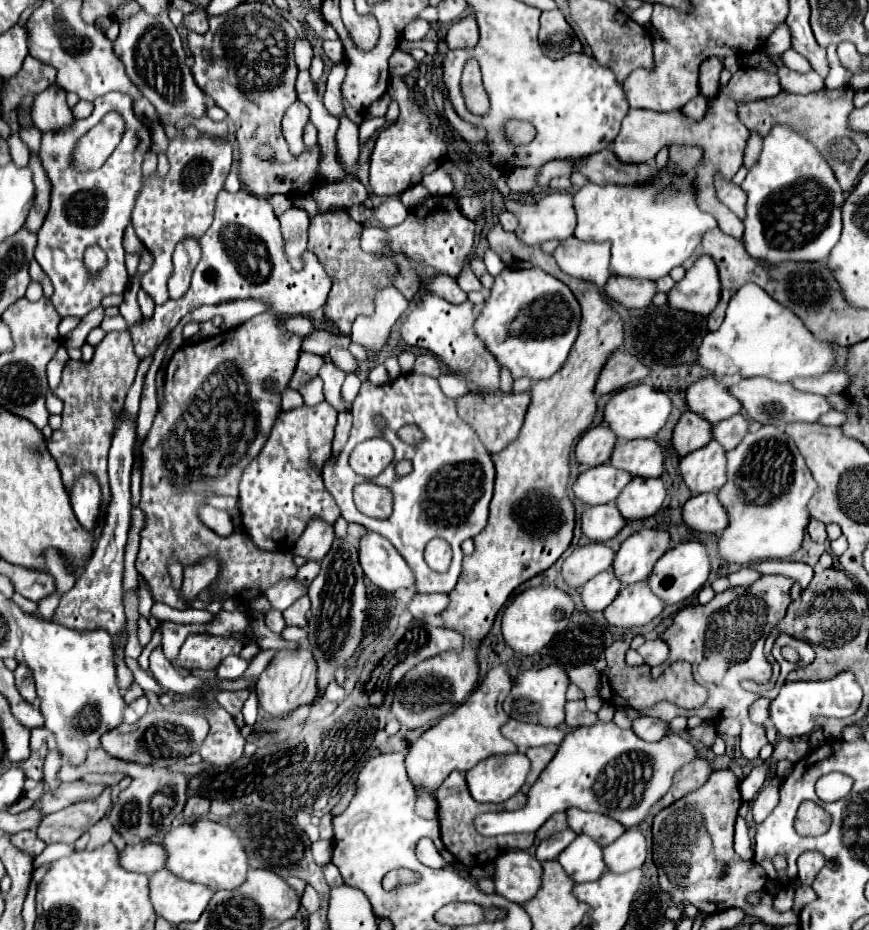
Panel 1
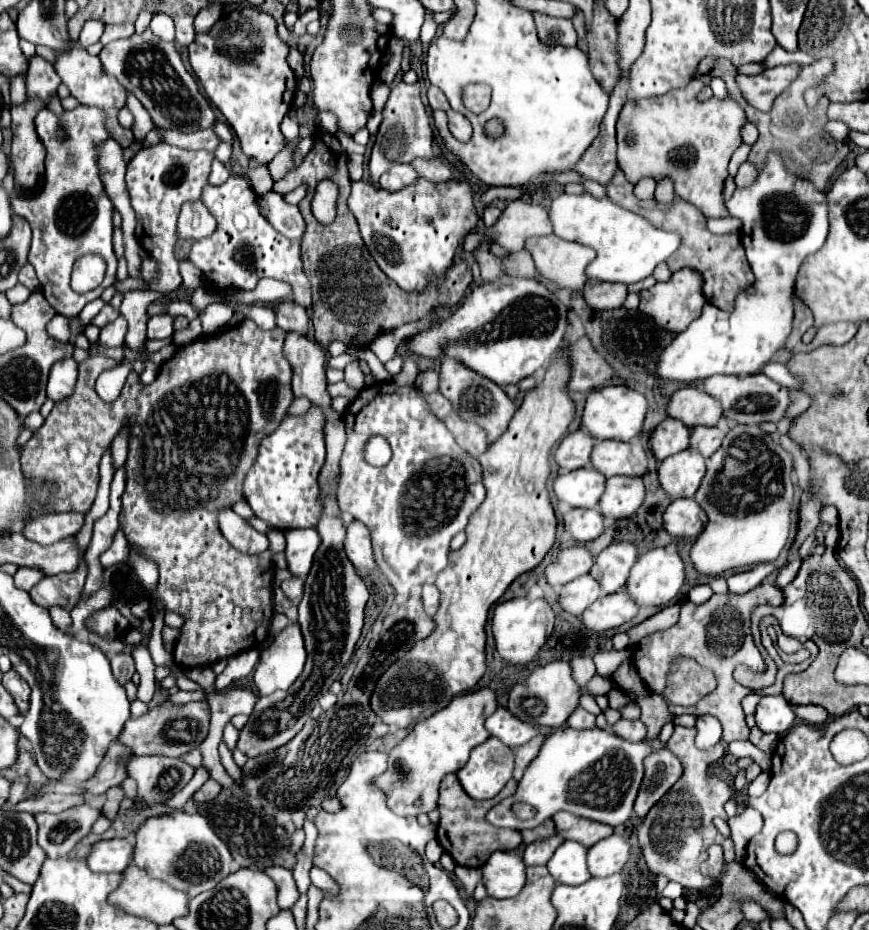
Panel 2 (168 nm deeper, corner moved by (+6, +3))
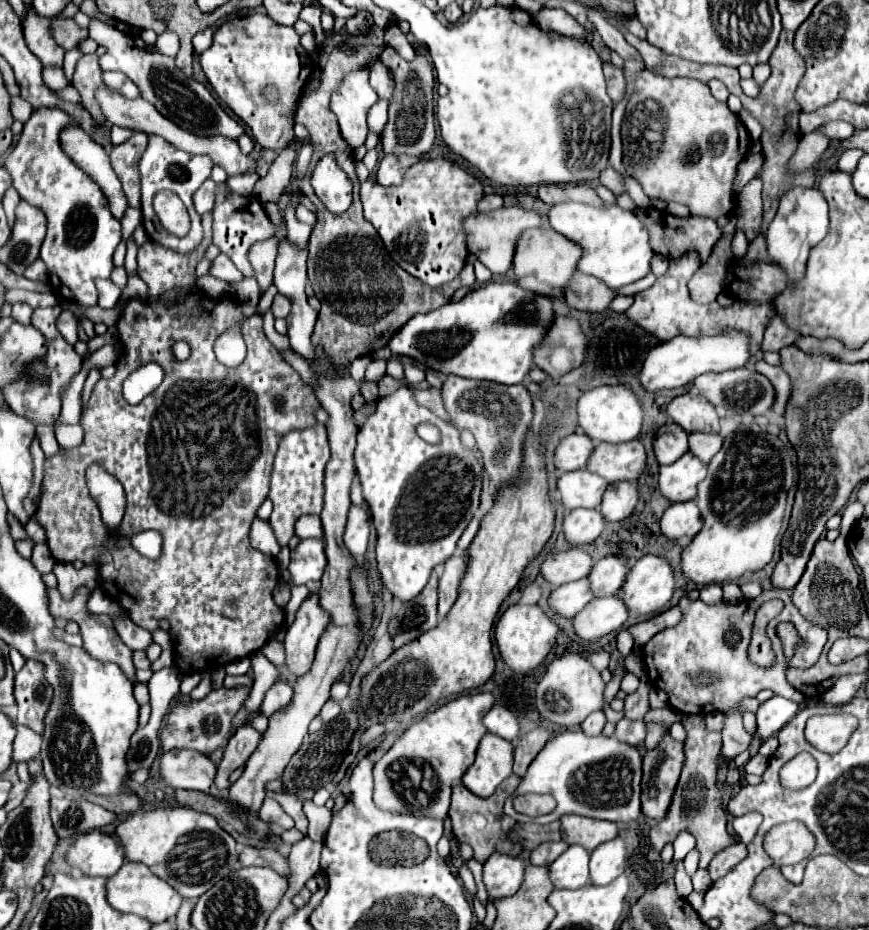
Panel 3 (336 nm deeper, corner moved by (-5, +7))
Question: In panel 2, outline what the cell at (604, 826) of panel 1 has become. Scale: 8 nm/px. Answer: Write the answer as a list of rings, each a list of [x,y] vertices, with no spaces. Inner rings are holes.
[[[558,812],[554,818],[556,824],[556,834],[562,836],[564,840],[576,840],[584,844],[586,848],[594,846],[598,840],[608,838],[614,830],[606,824],[588,820],[588,818],[578,818],[570,812]]]

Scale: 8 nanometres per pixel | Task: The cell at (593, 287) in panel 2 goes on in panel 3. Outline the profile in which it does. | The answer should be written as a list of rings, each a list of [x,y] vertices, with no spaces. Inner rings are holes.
[[[577,272],[577,276],[573,276],[573,280],[569,282],[569,288],[565,288],[567,304],[575,310],[585,310],[585,312],[607,310],[615,296],[617,296],[617,290],[581,272]]]

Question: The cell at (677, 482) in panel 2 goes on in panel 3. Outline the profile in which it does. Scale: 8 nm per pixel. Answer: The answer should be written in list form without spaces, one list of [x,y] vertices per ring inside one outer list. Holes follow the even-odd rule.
[[[693,452],[683,454],[677,462],[661,466],[659,488],[669,502],[687,502],[697,496],[697,484],[707,476],[707,464]]]

